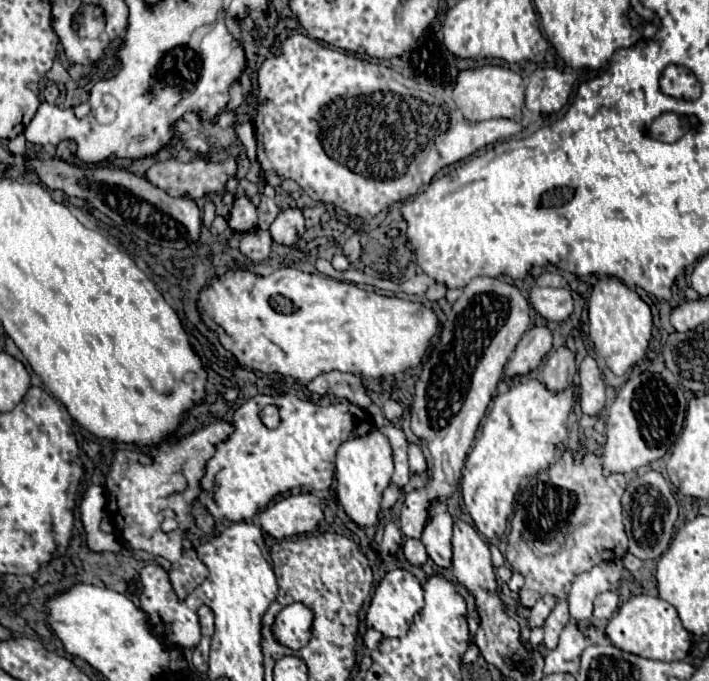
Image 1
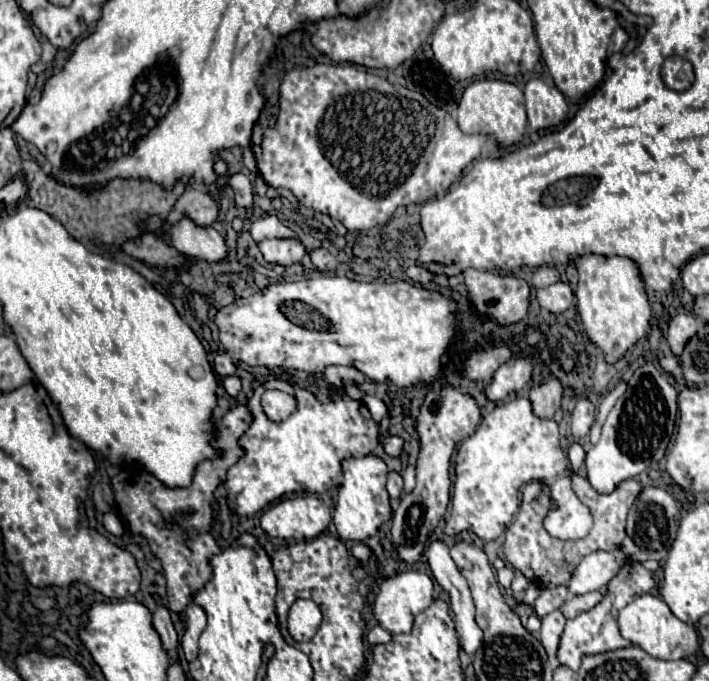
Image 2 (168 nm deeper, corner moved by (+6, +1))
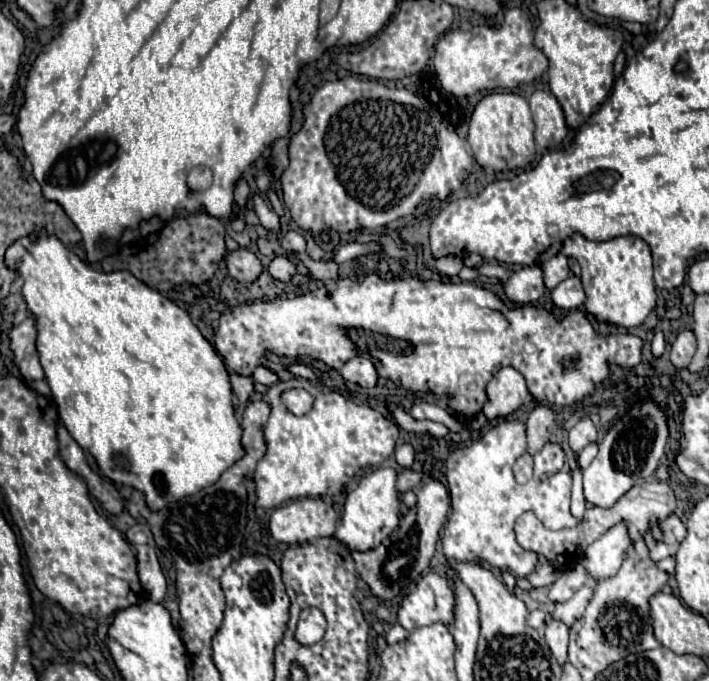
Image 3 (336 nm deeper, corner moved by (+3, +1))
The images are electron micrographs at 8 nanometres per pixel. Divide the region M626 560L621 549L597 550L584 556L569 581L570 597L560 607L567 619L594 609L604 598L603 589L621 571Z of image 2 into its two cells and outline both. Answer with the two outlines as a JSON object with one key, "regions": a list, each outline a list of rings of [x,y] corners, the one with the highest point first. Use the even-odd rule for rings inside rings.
{"regions":[[[[621,549],[597,550],[583,557],[568,584],[570,595],[581,595],[605,589],[625,565]]],[[[592,591],[581,595],[570,595],[569,599],[560,607],[563,614],[568,618],[573,618],[588,610],[594,609],[604,598],[605,592]]]]}

